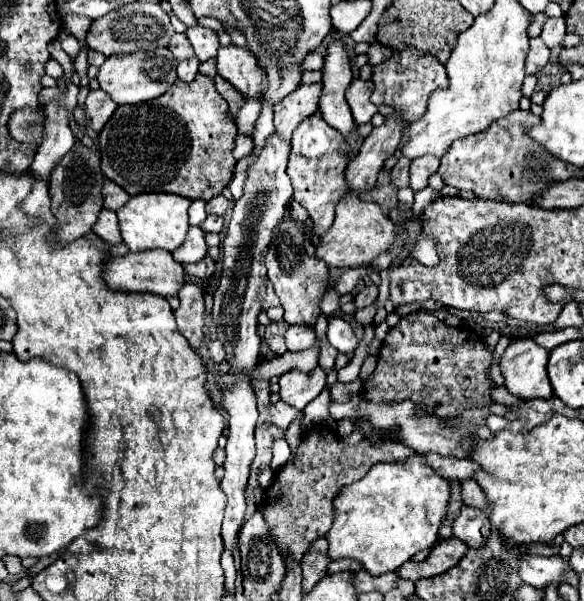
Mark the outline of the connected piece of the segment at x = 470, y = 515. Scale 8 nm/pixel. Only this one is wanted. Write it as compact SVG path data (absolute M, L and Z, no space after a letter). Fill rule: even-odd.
M463 506L453 522L453 536L469 544L471 548L479 548L481 544L487 542L489 534L491 534L491 526L487 514L479 508Z

